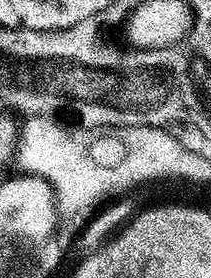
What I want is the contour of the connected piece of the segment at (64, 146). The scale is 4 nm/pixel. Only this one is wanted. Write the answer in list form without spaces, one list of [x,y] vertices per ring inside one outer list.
[[[39,116],[29,117],[25,122],[28,123],[23,123],[22,141],[18,146],[19,161],[24,161],[29,175],[48,179],[61,215],[76,218],[79,214],[92,214],[104,202],[103,198],[112,200],[131,191],[137,179],[194,170],[190,156],[181,152],[171,136],[152,126],[72,129],[57,119]]]

